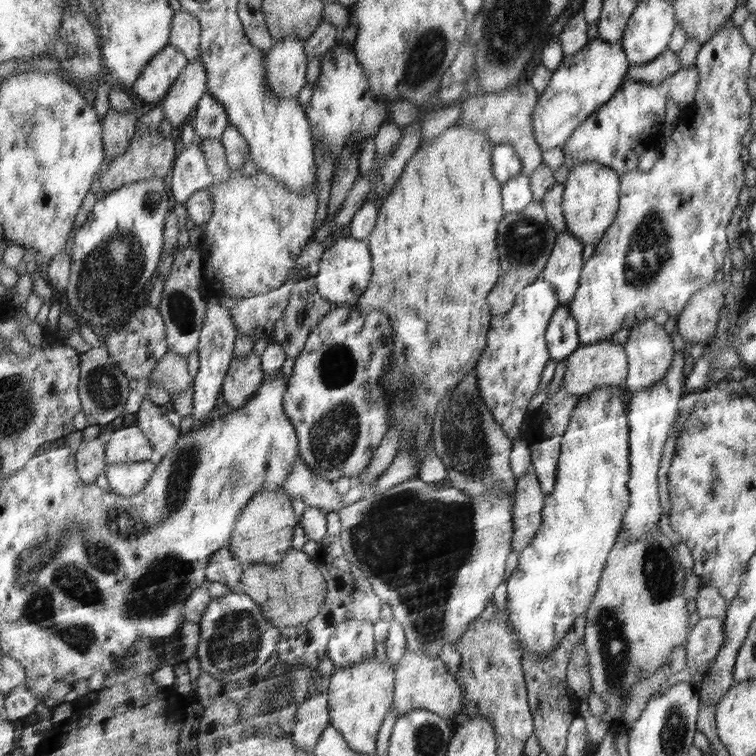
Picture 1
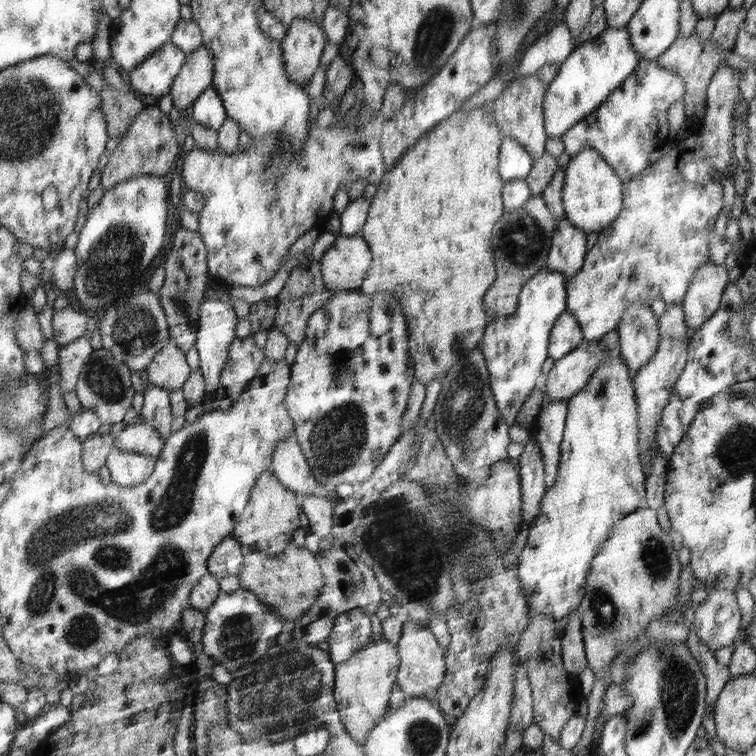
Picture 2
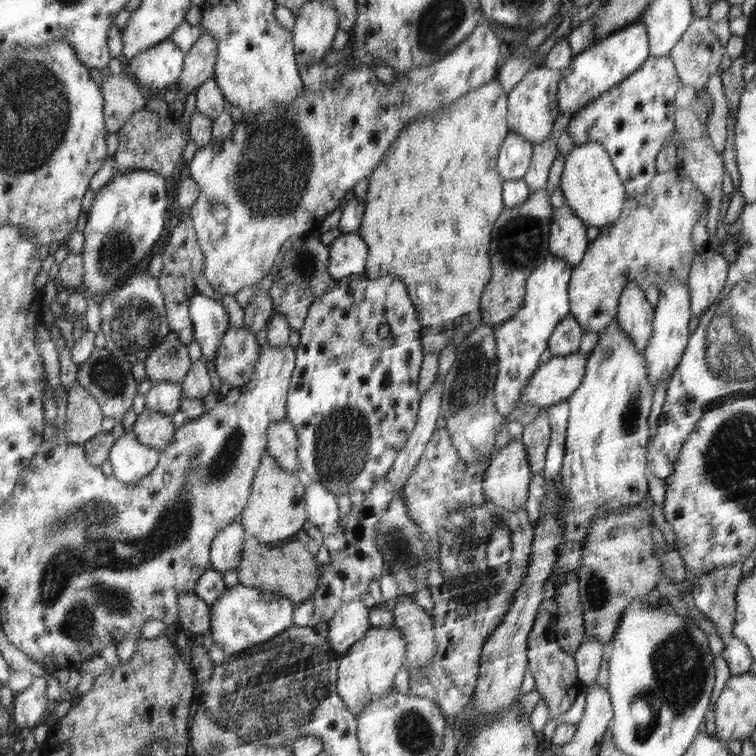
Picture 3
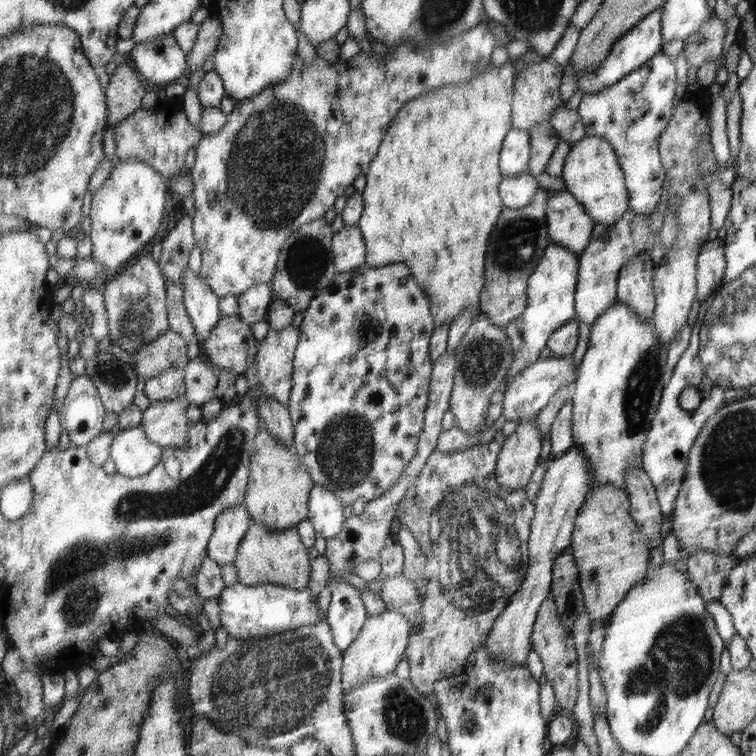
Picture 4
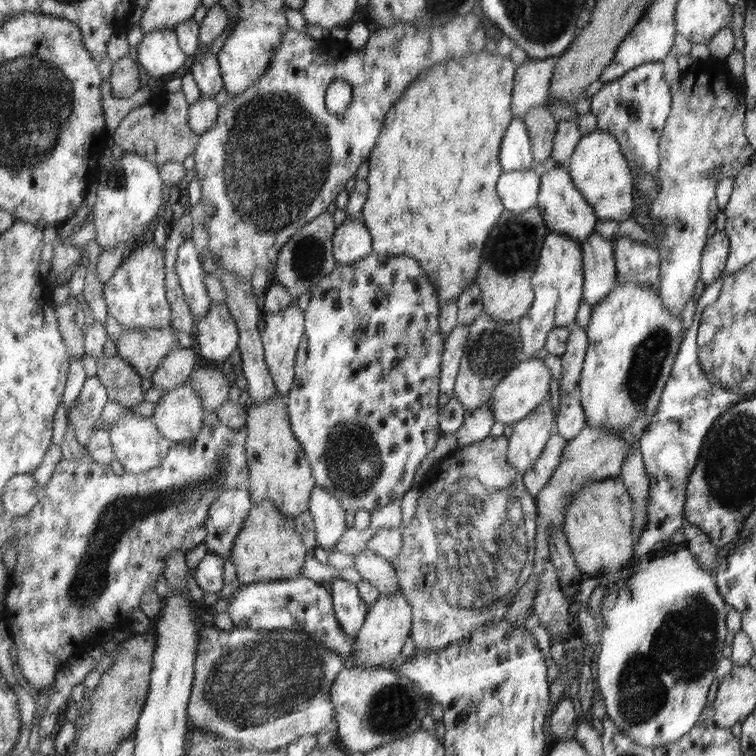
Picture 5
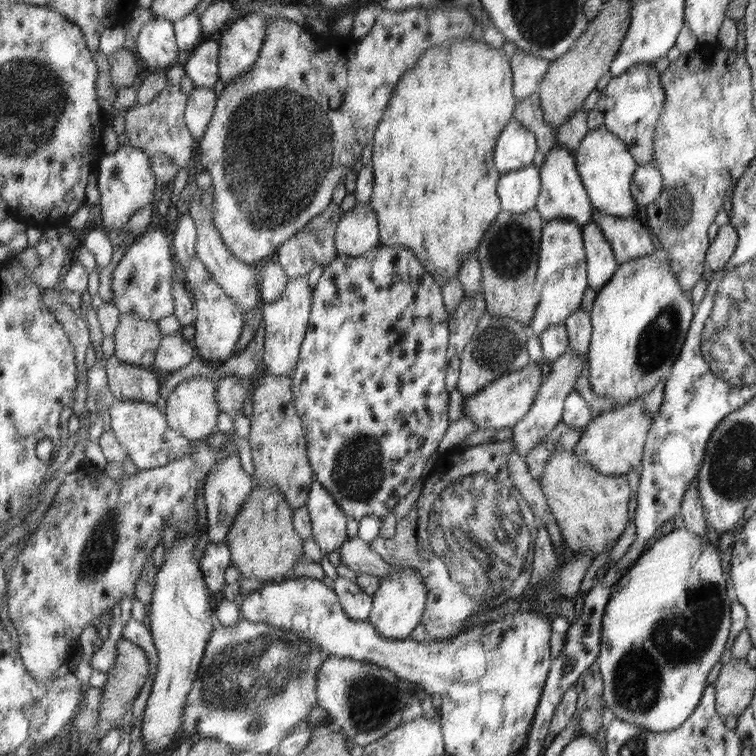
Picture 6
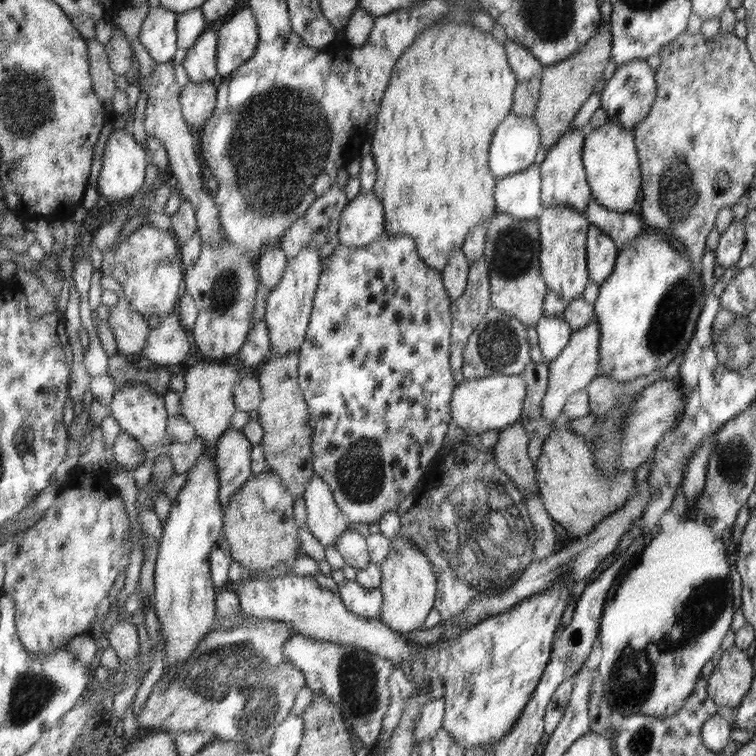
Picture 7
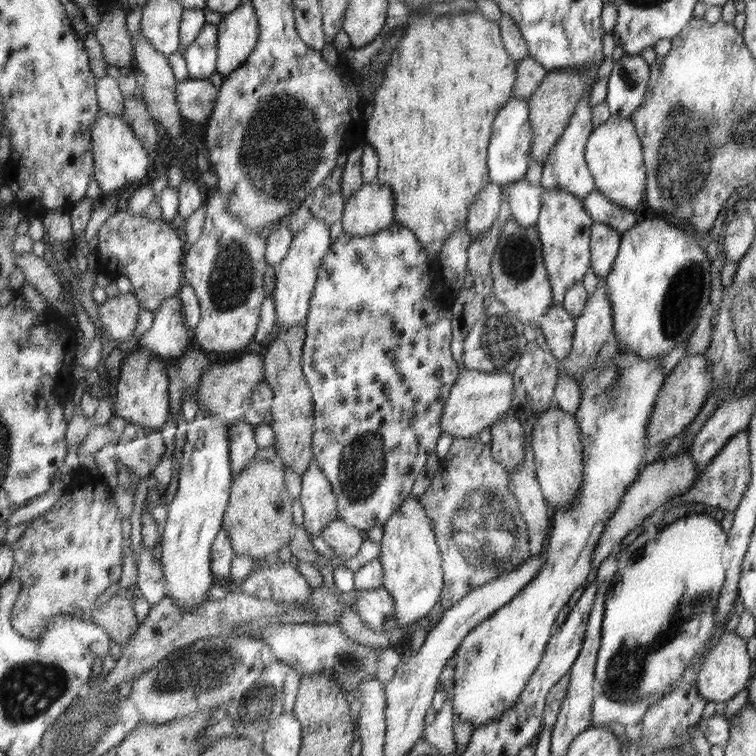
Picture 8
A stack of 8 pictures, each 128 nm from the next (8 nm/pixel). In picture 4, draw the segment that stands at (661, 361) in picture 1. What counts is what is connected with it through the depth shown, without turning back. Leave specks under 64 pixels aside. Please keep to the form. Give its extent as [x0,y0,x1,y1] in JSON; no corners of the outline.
[618,255,656,322]

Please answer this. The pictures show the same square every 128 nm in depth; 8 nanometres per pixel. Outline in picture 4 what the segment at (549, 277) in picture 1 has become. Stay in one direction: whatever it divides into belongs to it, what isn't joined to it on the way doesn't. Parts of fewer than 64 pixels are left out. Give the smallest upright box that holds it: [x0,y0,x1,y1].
[547,189,595,253]

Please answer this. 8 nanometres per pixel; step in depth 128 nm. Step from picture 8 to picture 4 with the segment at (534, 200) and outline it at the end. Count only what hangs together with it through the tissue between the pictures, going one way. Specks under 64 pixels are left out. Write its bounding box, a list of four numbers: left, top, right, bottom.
[499,170,539,209]

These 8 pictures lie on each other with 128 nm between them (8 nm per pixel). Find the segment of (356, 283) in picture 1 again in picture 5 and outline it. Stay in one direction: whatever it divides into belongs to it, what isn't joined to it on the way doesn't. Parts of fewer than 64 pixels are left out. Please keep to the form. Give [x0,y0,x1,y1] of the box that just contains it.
[334,216,373,265]

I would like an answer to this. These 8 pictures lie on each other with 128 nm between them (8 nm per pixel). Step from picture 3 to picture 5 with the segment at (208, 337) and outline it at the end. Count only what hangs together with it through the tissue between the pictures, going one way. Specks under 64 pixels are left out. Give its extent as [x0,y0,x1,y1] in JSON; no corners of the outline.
[176,237,213,322]

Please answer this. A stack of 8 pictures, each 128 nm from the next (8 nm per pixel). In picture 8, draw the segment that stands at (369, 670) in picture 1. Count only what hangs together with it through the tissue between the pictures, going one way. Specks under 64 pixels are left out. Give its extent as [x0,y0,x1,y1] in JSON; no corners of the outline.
[380,496,445,628]

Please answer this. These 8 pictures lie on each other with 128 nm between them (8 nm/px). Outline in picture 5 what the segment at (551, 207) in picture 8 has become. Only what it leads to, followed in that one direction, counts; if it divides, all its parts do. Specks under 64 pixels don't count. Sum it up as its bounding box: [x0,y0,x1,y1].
[518,231,586,359]

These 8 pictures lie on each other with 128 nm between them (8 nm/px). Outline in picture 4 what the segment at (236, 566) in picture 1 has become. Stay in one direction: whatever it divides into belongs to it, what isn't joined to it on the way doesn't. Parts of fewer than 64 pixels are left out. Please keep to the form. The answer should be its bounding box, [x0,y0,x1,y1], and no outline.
[208,502,251,566]

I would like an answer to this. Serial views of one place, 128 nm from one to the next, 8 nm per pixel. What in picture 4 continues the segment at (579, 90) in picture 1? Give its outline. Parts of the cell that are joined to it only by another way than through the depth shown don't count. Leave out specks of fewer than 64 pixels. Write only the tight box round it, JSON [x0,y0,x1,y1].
[577,8,663,93]

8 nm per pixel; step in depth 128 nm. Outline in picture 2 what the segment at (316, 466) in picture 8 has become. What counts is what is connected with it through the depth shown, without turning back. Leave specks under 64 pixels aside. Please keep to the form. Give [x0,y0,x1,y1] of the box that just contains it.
[302,495,335,539]

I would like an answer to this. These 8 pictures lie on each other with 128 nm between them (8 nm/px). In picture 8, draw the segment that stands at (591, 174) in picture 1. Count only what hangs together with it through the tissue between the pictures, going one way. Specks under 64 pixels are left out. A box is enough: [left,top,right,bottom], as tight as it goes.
[586,116,647,210]

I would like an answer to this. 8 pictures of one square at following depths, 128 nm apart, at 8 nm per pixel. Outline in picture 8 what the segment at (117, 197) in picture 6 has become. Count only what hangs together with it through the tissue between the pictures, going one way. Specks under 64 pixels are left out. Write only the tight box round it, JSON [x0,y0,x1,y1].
[93,109,149,193]

